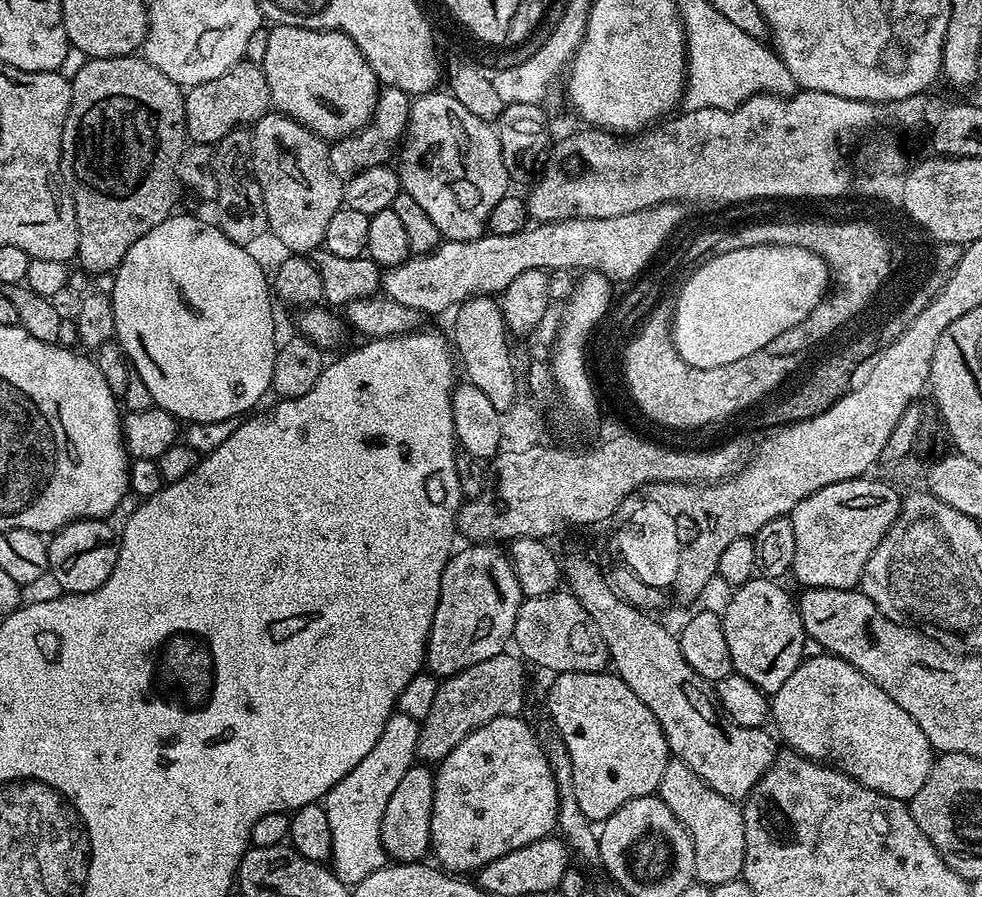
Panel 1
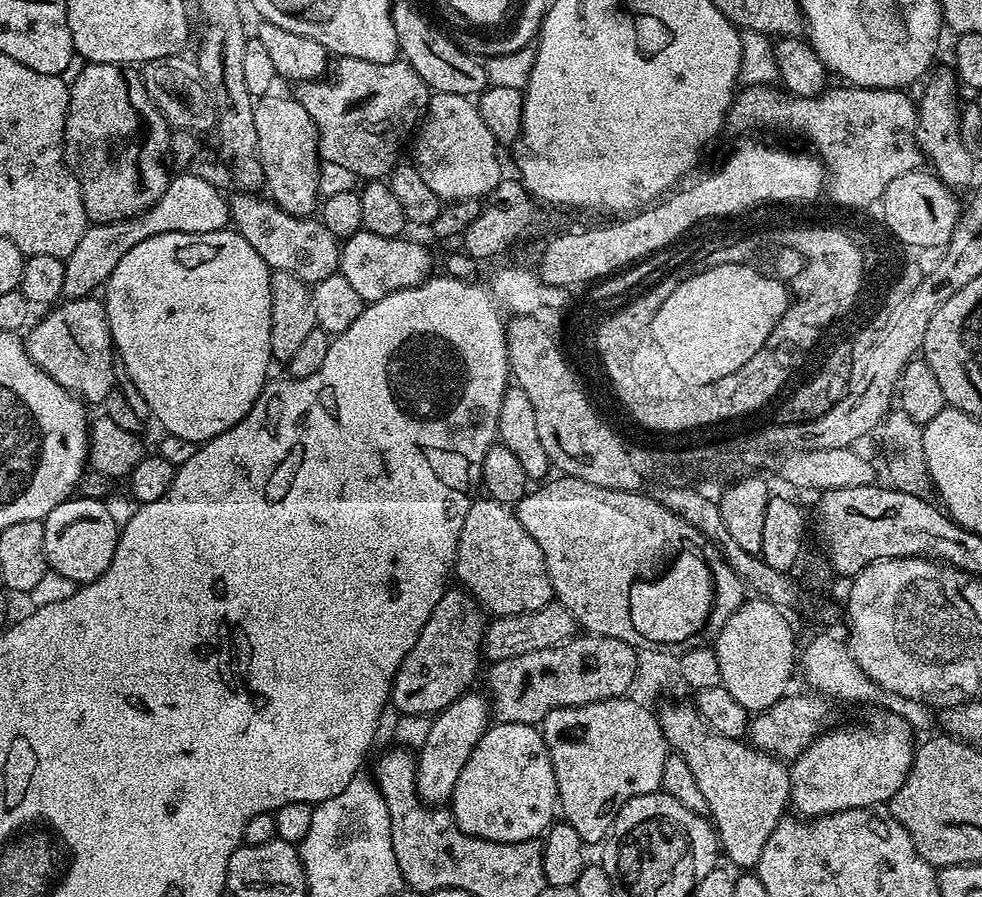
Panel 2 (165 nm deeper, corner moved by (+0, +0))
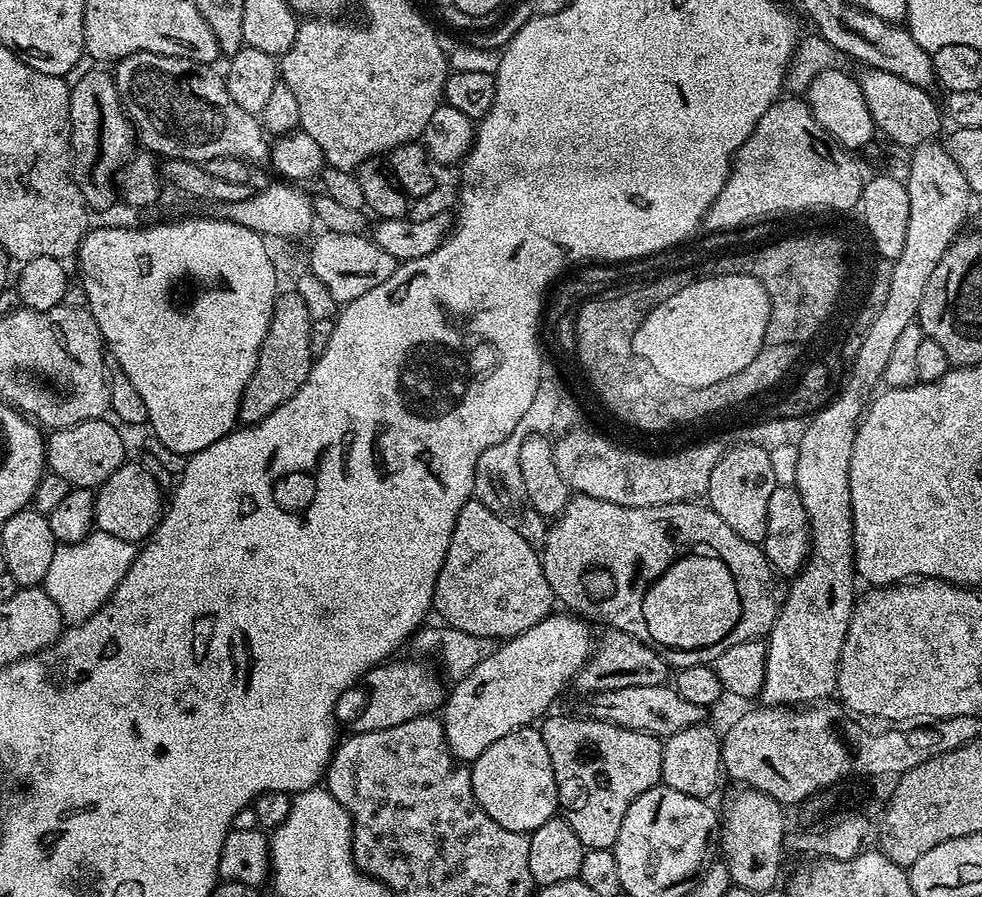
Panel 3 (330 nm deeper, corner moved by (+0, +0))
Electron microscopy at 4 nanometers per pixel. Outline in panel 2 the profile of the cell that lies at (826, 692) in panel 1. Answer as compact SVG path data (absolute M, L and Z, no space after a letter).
M881 711L878 715L880 716L874 717L869 724L848 724L845 726L845 728L829 727L816 737L814 743L812 743L812 745L809 746L809 748L805 750L803 754L797 756L795 760L791 761L790 775L792 778L792 794L790 797L790 804L793 809L795 807L797 808L795 811L799 813L801 817L815 818L817 816L829 816L835 812L850 810L851 808L875 808L891 800L893 794L895 794L895 792L898 790L898 786L902 786L902 782L906 782L906 774L912 765L912 754L914 751L914 743L912 744L912 738L914 738L914 731L906 723L906 721L896 716L894 713Z

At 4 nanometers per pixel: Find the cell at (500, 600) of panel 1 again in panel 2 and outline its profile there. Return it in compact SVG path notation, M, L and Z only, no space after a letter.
M452 586L444 591L442 598L438 598L438 606L434 606L434 614L426 618L426 626L422 626L418 642L414 642L410 654L402 658L396 676L392 679L391 707L396 707L397 713L406 716L431 717L469 691L473 687L472 679L476 676L476 667L482 664L485 627L486 613L470 593L459 586Z

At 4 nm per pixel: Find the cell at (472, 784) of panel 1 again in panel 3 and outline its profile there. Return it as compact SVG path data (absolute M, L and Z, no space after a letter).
M539 727L519 728L506 738L498 738L494 746L486 746L478 759L471 761L470 767L474 798L498 826L530 834L557 815L556 779Z

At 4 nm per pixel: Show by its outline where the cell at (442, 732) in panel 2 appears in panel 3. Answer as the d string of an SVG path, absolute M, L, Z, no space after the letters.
M553 614L547 616L542 622L530 626L522 634L505 640L486 658L479 666L474 666L466 678L455 681L447 693L442 705L442 723L444 737L448 743L448 751L461 762L477 760L486 750L486 746L494 746L498 738L506 738L519 728L529 727L535 716L543 717L549 711L548 707L556 700L556 695L567 686L571 680L579 677L581 668L588 662L588 657L594 651L594 639L589 621L575 614Z

